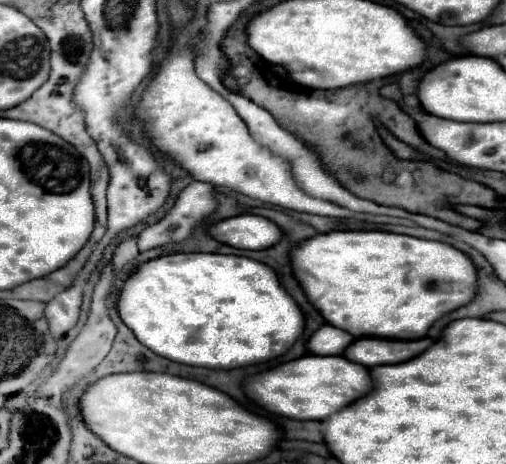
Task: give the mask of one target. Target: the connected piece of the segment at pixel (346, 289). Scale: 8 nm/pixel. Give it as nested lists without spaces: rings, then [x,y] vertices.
[[[331,231],[303,241],[291,251],[291,265],[309,301],[319,309],[329,325],[345,329],[353,337],[397,337],[419,339],[443,315],[467,305],[477,295],[477,267],[449,243],[417,239],[383,231]]]

